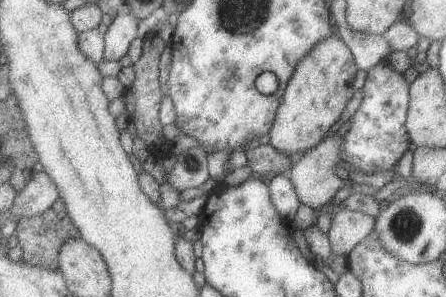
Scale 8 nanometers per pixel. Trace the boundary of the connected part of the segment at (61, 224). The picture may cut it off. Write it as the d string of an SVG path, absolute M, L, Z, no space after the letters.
M61 197L43 213L33 215L33 217L21 217L17 222L16 236L19 247L23 250L22 261L27 265L45 265L49 269L60 269L60 249L67 239L77 239L80 237L79 229L73 225L73 221L67 215L65 201Z

